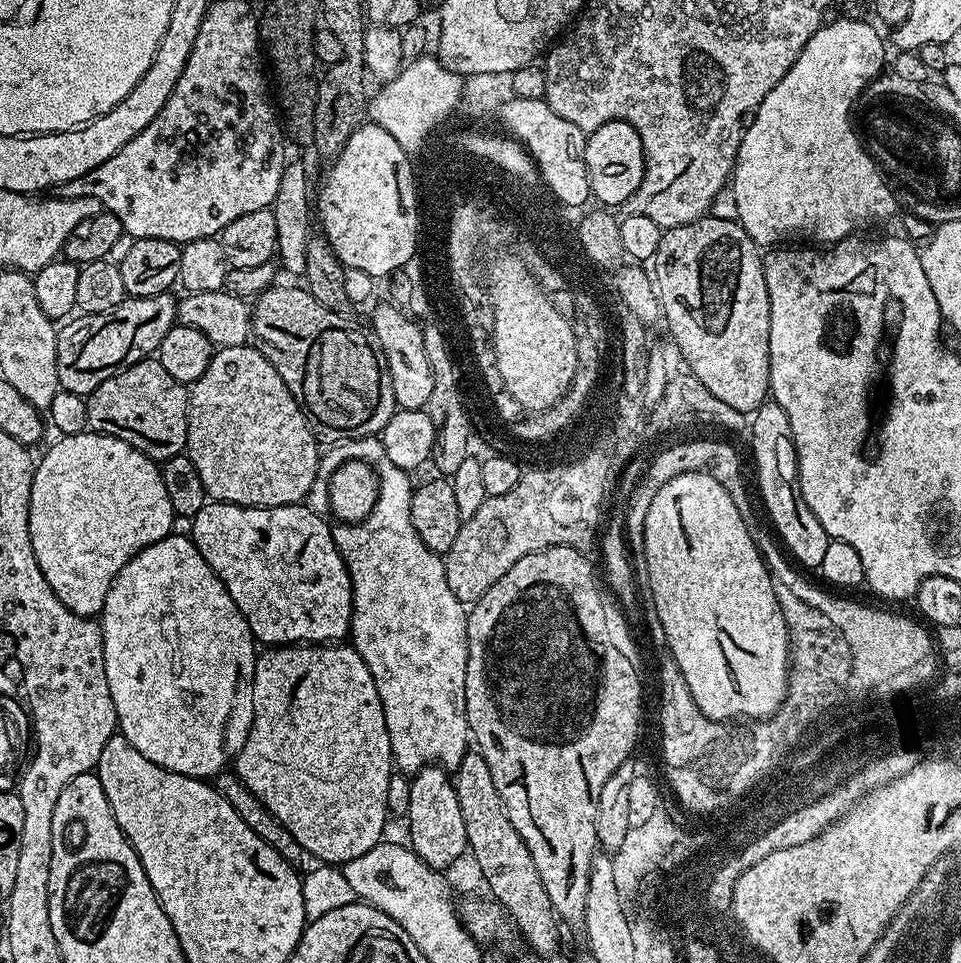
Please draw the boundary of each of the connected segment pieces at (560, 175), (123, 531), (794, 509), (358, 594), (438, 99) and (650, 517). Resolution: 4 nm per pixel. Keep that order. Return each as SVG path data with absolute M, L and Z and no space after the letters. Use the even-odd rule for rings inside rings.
M514 96L498 109L498 117L504 123L503 131L526 148L540 171L545 187L551 195L568 208L580 208L592 196L592 187L586 170L586 146L588 136L574 122L558 118L545 100L531 100Z
M85 430L73 436L56 438L56 441L49 446L48 453L41 460L39 457L30 486L30 506L28 507L30 546L34 548L34 558L38 562L38 570L42 570L46 582L50 582L50 590L54 590L58 602L62 602L62 606L66 606L66 610L85 618L99 617L103 613L106 594L110 594L112 579L118 574L118 570L122 570L122 566L126 566L126 562L130 562L130 558L134 558L139 552L146 550L146 546L170 535L174 513L170 506L170 497L166 494L166 482L162 482L160 469L161 465L157 461L152 460L146 454L142 454L134 446L130 446L113 436L103 436L102 433L91 430Z
M775 402L761 404L751 413L751 432L752 456L756 459L756 480L760 483L764 508L772 519L771 527L797 565L805 564L812 570L819 569L822 558L826 555L829 538L826 530L822 530L822 522L814 518L810 506L806 506L806 502L800 497L800 482L796 474L796 447L792 444L792 431L786 418L786 410L782 410L782 406Z
M363 436L361 440L333 443L329 448L332 449L329 452L327 449L321 455L320 465L316 471L312 489L308 491L306 497L307 507L311 508L314 514L323 517L329 515L330 505L334 500L334 495L330 492L331 478L343 463L349 462L352 459L360 459L362 462L371 464L372 468L377 472L378 482L380 483L378 486L377 501L374 502L371 517L367 520L358 521L356 524L337 523L332 528L332 537L342 554L344 565L352 579L352 626L350 629L350 644L366 662L366 666L374 678L374 686L378 686L378 698L382 698L382 710L386 718L386 730L390 734L390 750L392 751L392 759L395 767L399 771L401 768L402 771L408 772L407 774L415 774L420 769L429 766L439 766L445 770L455 770L459 766L459 763L462 762L463 756L470 751L468 715L464 712L466 710L466 662L468 661L468 612L466 611L466 605L458 598L454 598L454 590L450 590L450 586L446 582L446 570L444 569L444 561L441 553L430 550L424 545L422 538L418 538L418 534L414 528L414 522L410 518L410 502L412 501L414 484L408 481L411 480L409 473L402 471L398 466L394 466L394 462L390 462L390 458L386 456L386 450L382 446L379 438L376 436Z
M425 54L419 60L405 63L397 74L396 79L380 86L368 102L368 116L371 123L380 124L398 146L402 146L409 154L419 153L422 149L422 141L428 135L428 130L433 126L445 123L452 111L456 112L461 107L461 96L463 94L463 84L460 73L451 72L446 65L440 63L435 55Z
M686 470L658 494L654 494L654 502L650 502L650 510L646 514L646 526L644 527L644 554L646 565L650 574L650 588L653 591L653 602L657 608L658 619L665 630L665 642L668 644L669 653L677 663L682 677L686 678L686 686L690 686L690 694L702 710L712 720L731 720L737 718L767 718L774 716L785 696L788 695L788 673L790 671L790 626L780 609L780 603L776 597L776 586L772 583L772 574L764 565L764 557L756 548L752 540L752 528L749 521L740 513L736 501L726 494L722 482L712 477L707 470Z

